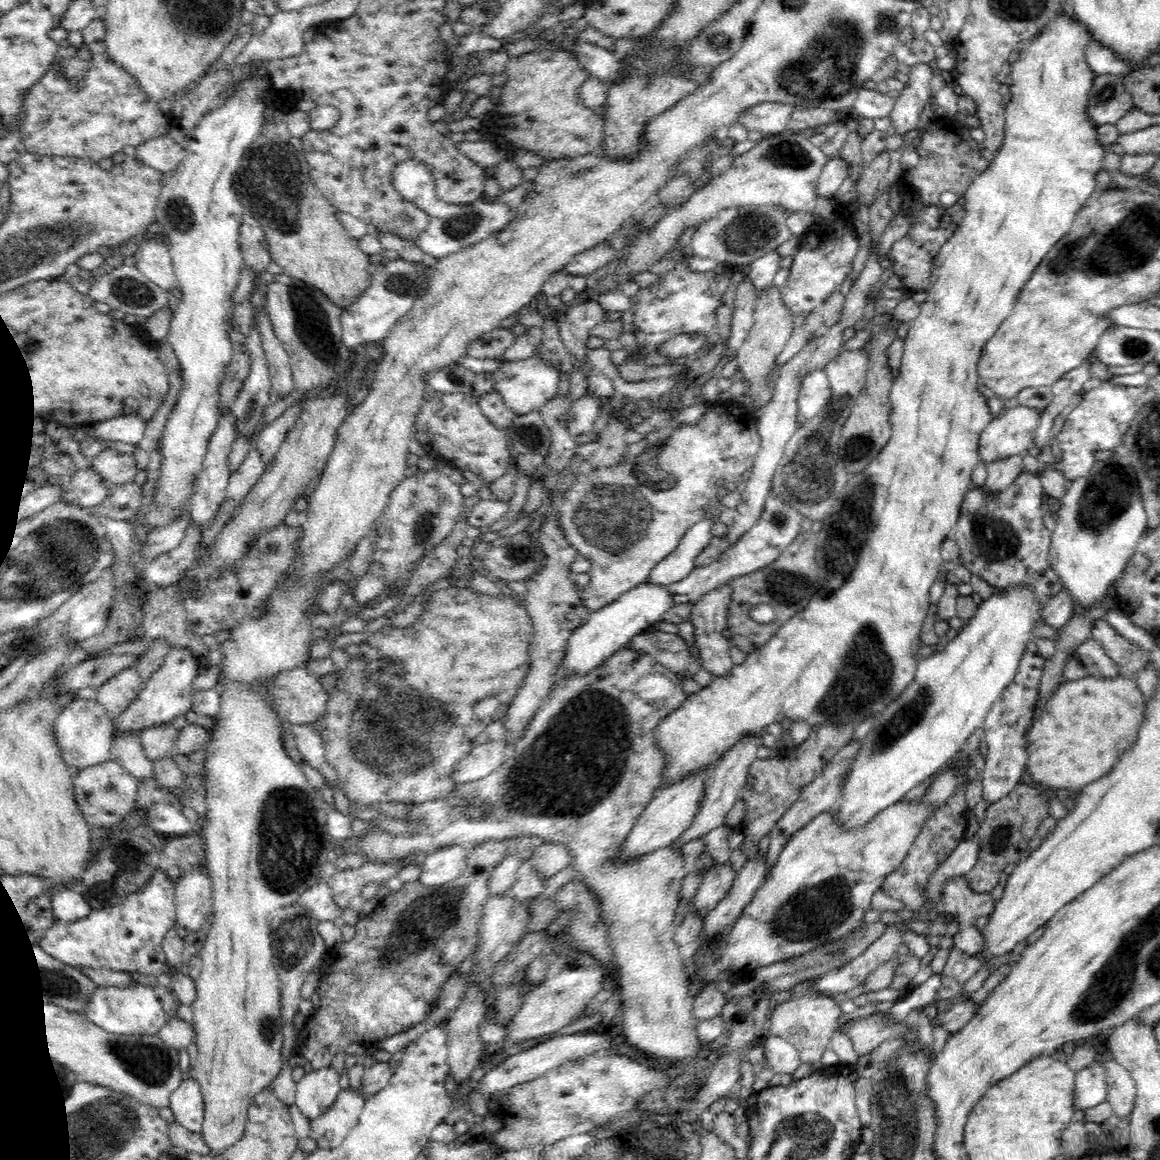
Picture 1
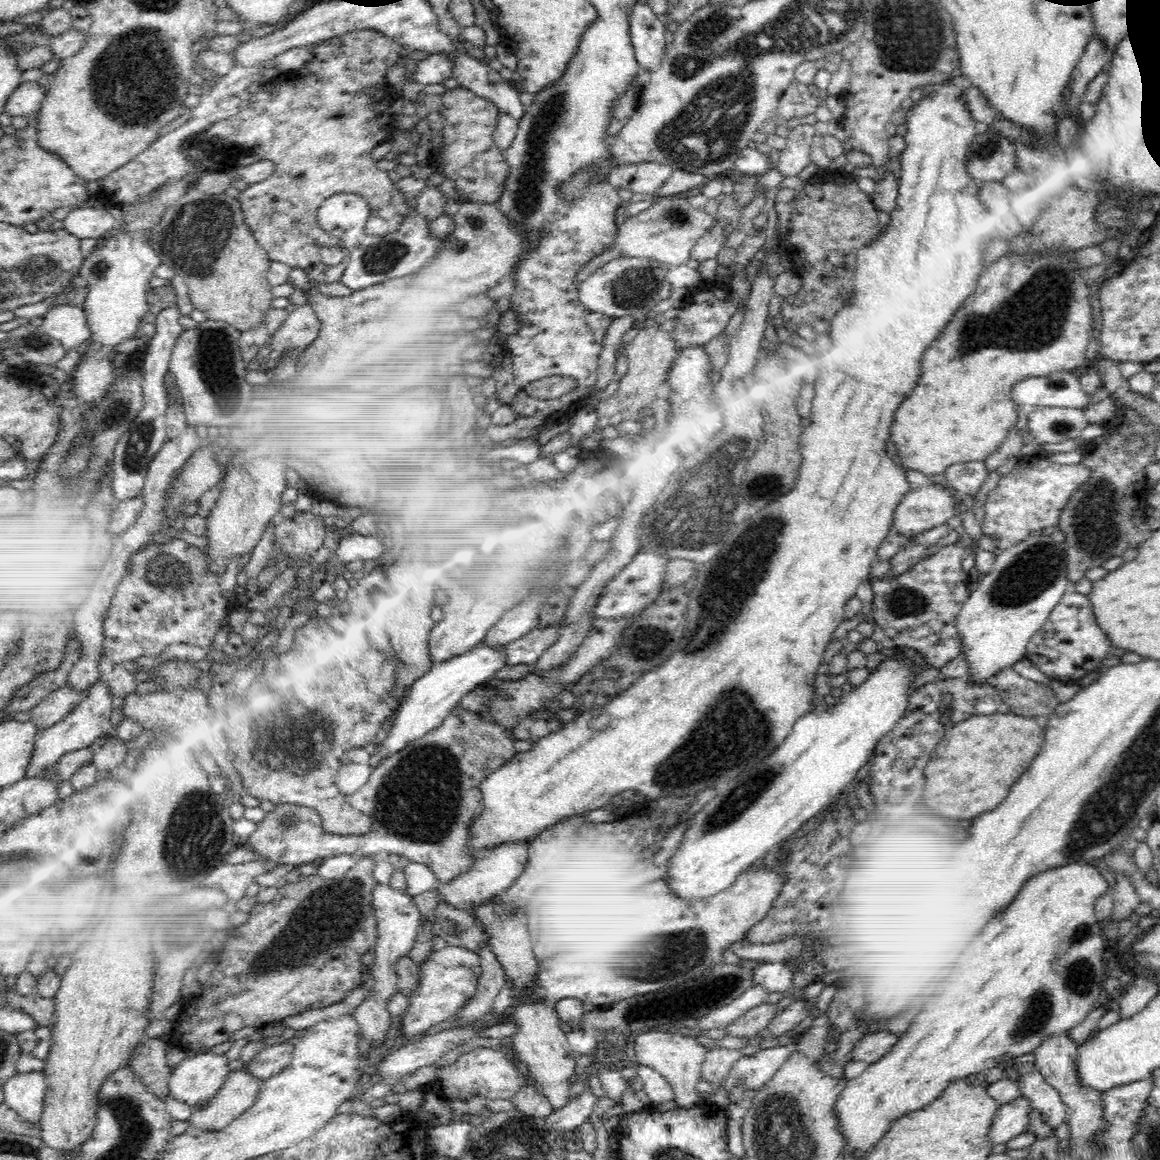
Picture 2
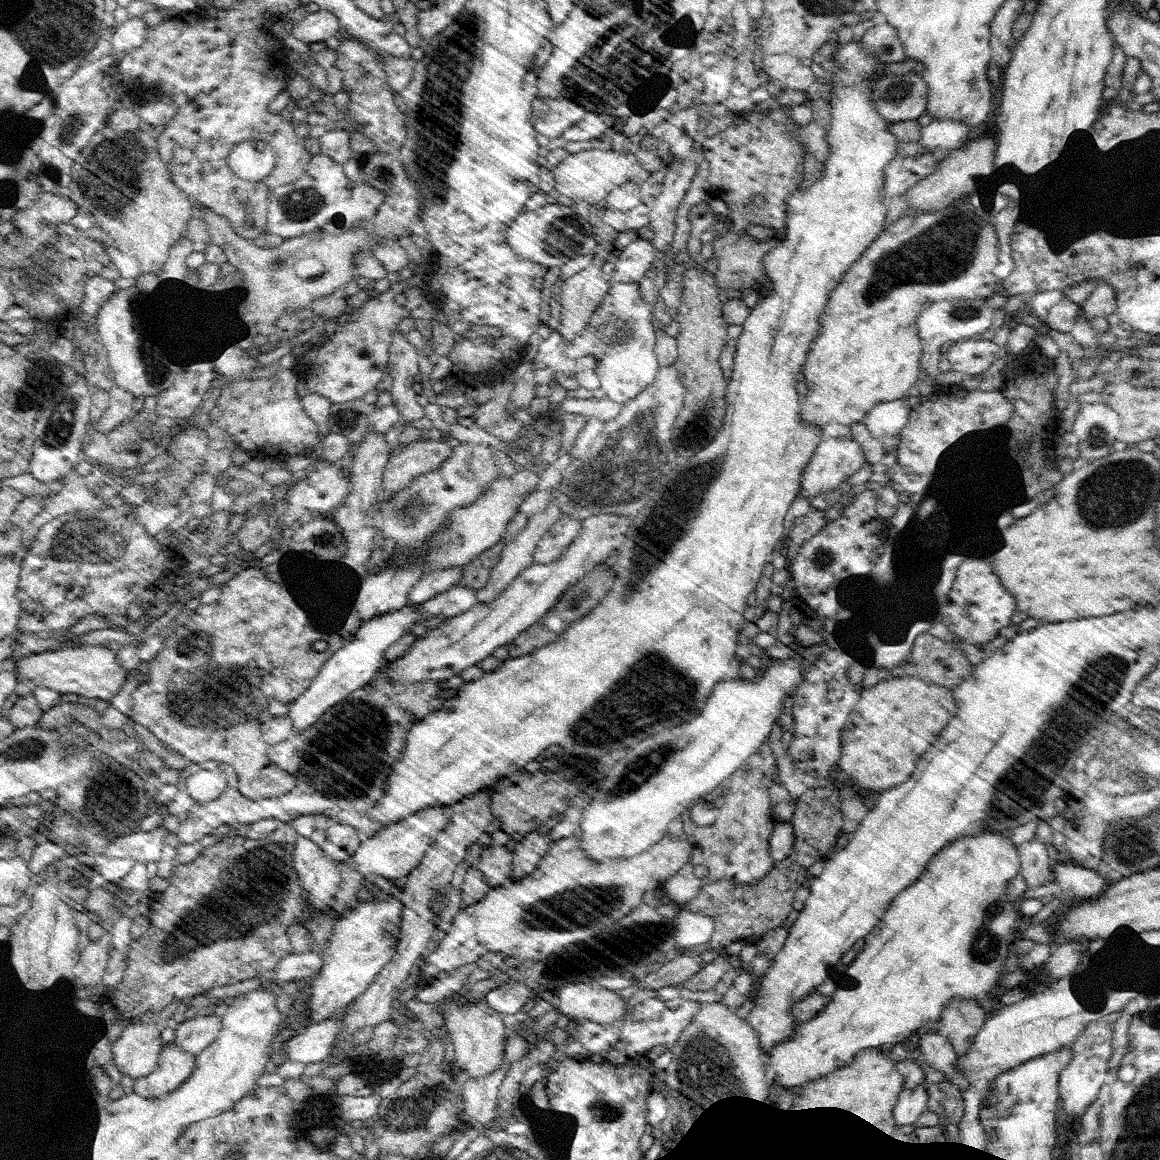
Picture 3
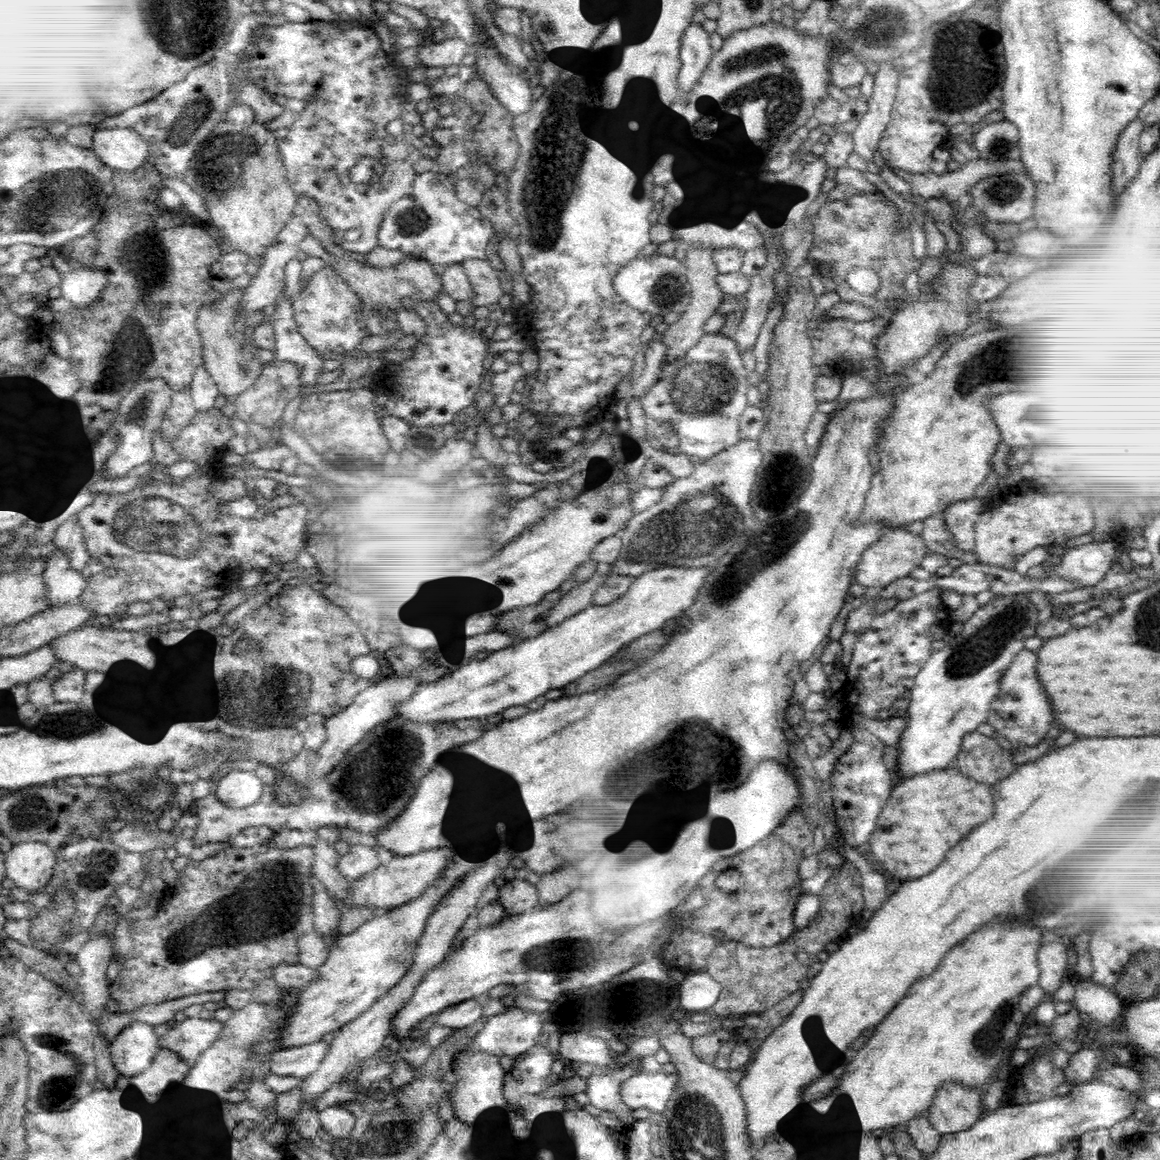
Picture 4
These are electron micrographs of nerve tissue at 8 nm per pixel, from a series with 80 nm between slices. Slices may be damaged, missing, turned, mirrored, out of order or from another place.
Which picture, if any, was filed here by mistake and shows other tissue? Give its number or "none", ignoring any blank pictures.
none

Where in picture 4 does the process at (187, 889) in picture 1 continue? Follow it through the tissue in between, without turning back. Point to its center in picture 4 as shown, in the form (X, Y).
(30, 866)

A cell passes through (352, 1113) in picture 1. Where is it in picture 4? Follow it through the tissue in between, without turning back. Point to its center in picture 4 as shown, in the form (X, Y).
(169, 1070)

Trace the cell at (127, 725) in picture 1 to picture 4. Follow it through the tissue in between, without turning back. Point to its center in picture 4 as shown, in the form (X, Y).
(0, 677)

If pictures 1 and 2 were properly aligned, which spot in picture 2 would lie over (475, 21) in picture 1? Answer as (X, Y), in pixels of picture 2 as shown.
(421, 57)

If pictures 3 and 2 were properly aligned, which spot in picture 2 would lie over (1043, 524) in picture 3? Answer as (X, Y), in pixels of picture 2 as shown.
(1130, 575)

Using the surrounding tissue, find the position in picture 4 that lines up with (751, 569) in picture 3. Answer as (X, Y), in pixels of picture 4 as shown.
(807, 644)

